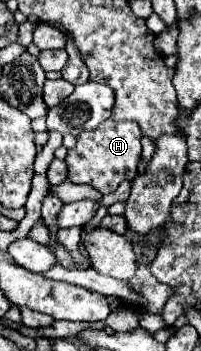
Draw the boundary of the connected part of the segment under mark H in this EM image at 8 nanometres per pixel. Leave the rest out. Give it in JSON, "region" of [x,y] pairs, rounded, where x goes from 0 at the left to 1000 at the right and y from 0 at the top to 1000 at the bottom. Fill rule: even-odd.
{"region":[[[512,345],[483,368],[423,373],[383,390],[373,425],[323,447],[338,510],[373,524],[463,527],[512,556],[562,550],[612,510],[662,510],[682,499],[682,473],[701,447],[701,373],[662,345],[562,350]]]}

